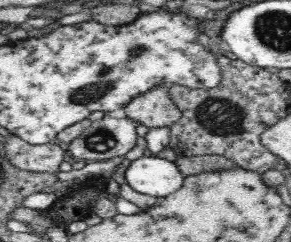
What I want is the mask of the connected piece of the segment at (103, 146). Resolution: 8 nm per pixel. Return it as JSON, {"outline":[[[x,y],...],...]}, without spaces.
{"outline":[[[104,113],[103,118],[91,121],[73,142],[69,142],[71,160],[105,161],[126,155],[136,146],[137,123],[131,118],[113,118]]]}

